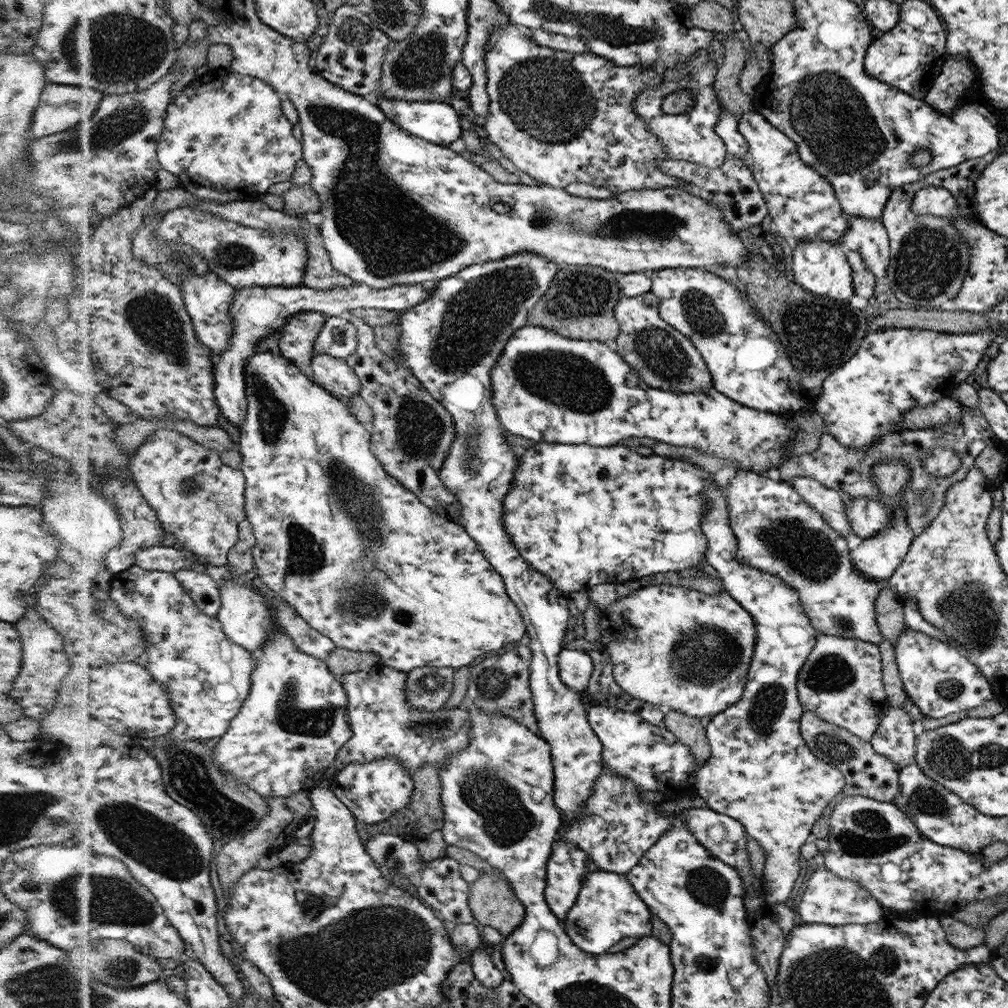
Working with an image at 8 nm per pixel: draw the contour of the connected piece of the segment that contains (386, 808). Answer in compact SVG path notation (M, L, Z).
M382 757L367 763L352 763L333 776L330 787L351 809L355 818L365 823L382 822L395 812L407 808L415 790L408 768L396 757Z

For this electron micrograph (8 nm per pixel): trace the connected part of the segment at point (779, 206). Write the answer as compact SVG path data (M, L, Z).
M755 111L742 113L737 127L748 145L750 169L767 204L772 233L793 245L804 239L822 239L842 245L844 236L851 229L847 214L831 182L803 161L795 141Z

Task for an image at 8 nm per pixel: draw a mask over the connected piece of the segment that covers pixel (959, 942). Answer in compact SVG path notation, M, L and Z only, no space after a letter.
M953 916L942 917L939 921L945 930L948 944L956 949L966 950L984 943L985 930L982 927L967 925Z

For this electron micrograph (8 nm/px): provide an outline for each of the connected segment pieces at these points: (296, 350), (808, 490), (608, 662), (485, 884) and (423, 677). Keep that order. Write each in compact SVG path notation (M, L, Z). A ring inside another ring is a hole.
M306 311L290 318L288 326L282 330L279 348L283 355L292 360L310 377L313 376L315 344L320 333L328 324L328 316L320 311Z
M804 476L793 478L791 484L802 495L803 501L820 511L828 524L835 527L841 535L854 536L855 530L851 527L847 508L837 490L824 486L814 478Z
M592 648L588 653L592 657L593 672L585 692L578 693L586 709L594 705L606 706L639 714L654 726L664 724L665 712L658 706L633 698L615 682L611 655L606 650Z
M480 872L470 888L467 901L480 927L498 929L505 938L522 925L527 909L502 876Z
M424 666L407 674L407 696L412 710L438 711L451 695L456 669Z

